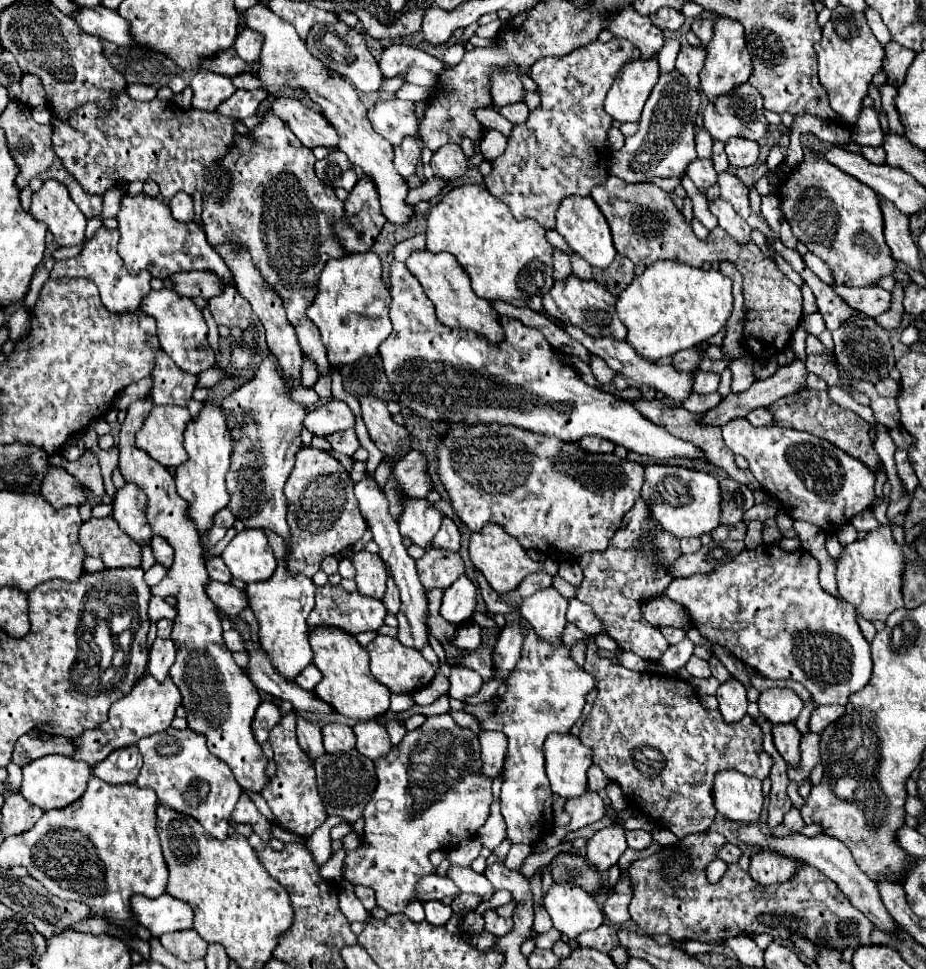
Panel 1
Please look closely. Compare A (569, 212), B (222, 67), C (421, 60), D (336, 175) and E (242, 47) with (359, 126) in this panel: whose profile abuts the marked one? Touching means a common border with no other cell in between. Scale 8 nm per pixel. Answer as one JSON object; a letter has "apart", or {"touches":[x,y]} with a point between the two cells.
{"A":"apart","B":{"touches":[259,69]},"C":"apart","D":{"touches":[346,156]},"E":{"touches":[260,36]}}

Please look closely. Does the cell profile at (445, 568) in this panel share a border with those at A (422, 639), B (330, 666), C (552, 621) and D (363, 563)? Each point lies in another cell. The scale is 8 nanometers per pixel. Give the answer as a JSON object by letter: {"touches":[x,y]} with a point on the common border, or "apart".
{"A":{"touches":[418,576]},"B":"apart","C":"apart","D":"apart"}

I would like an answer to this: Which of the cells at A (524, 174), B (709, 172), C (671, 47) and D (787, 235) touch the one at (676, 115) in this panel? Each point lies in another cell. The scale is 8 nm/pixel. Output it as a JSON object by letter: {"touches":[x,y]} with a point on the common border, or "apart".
{"A":{"touches":[607,165]},"B":{"touches":[689,164]},"C":{"touches":[668,71]},"D":"apart"}

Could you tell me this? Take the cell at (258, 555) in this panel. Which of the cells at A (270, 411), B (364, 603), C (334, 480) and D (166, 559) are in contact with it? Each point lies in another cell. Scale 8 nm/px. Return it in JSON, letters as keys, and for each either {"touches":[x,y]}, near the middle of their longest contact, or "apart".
{"A":{"touches":[254,527]},"B":"apart","C":{"touches":[270,545]},"D":"apart"}

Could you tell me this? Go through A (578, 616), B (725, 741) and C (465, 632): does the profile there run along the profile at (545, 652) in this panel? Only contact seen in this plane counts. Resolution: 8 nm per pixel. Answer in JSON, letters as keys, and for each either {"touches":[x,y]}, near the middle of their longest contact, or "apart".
{"A":"apart","B":{"touches":[591,675]},"C":"apart"}

